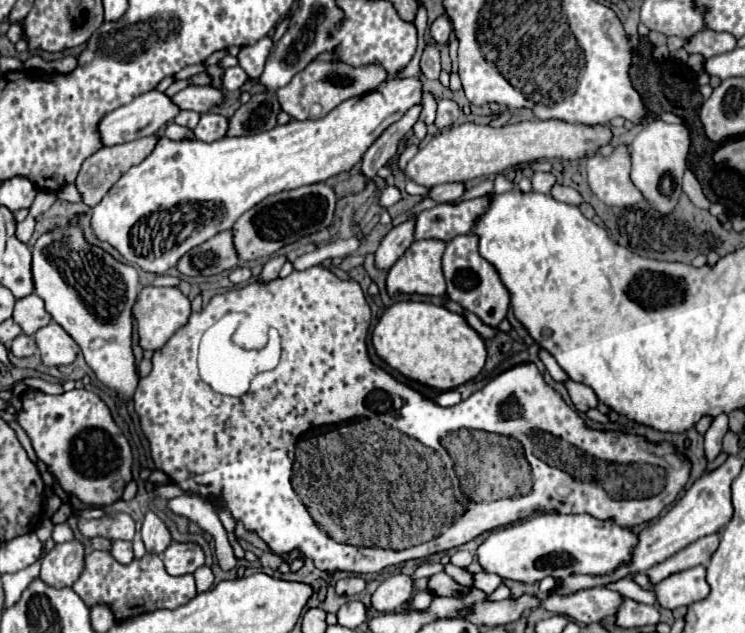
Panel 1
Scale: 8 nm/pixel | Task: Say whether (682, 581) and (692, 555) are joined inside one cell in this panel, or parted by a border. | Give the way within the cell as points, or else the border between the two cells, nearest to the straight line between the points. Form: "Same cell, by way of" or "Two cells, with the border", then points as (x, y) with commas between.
Two cells, with the border (646, 572), (651, 582), (657, 583), (663, 580), (663, 578), (687, 570), (687, 568), (694, 568), (700, 565), (706, 567)

